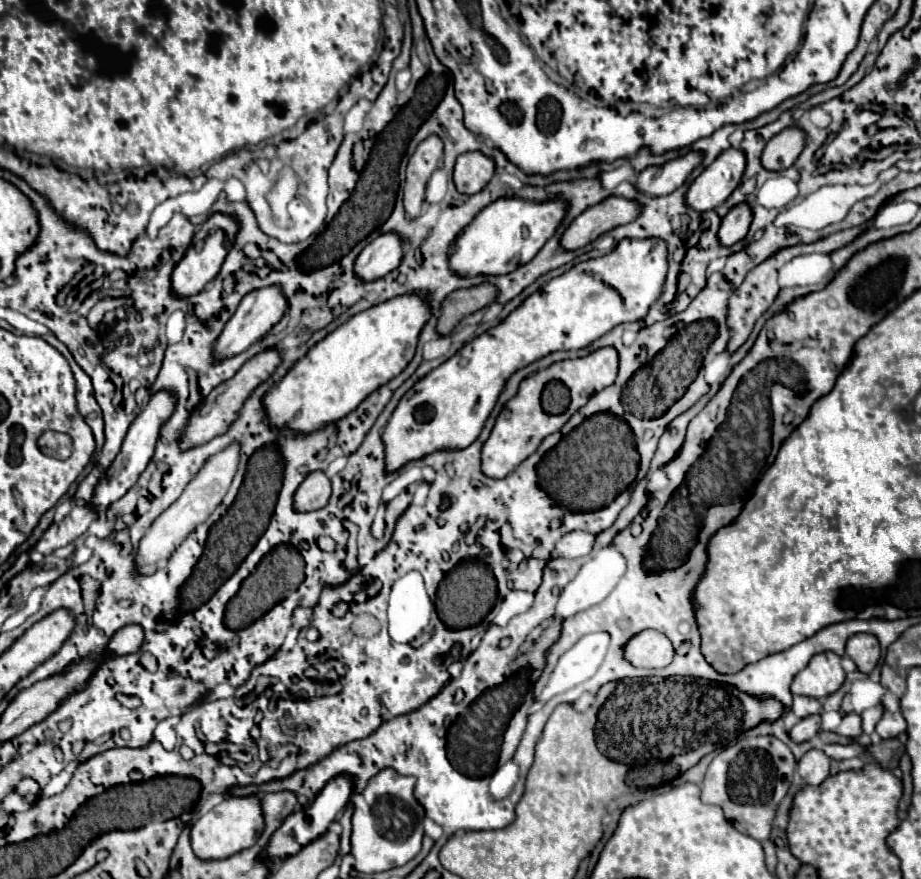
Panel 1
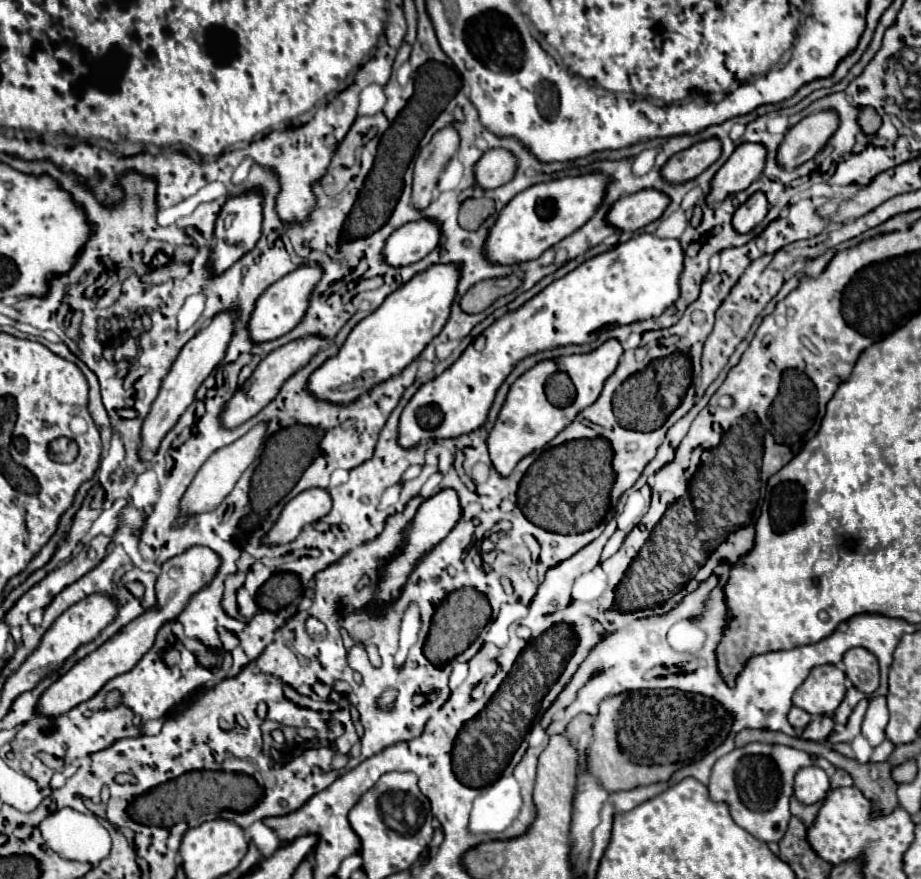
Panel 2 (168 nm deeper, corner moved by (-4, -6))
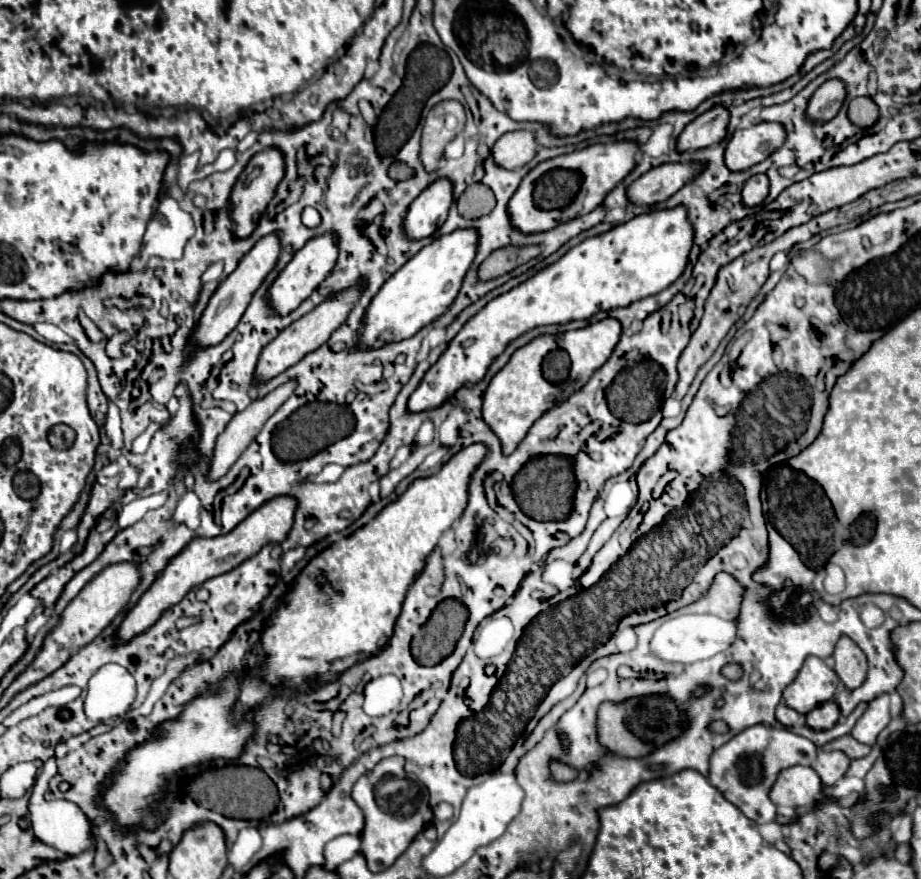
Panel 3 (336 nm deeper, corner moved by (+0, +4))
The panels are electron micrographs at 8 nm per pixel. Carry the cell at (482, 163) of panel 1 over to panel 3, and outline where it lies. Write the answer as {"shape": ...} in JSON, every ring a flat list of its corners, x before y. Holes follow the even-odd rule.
{"shape":[[511,131,493,145,491,155,497,165,505,169,519,169,537,155,537,147,539,143,531,131]]}

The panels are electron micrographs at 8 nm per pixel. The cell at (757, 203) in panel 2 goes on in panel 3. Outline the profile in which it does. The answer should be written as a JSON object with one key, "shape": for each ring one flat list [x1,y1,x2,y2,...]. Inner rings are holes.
{"shape":[[753,175,751,179,747,179,745,187,743,187,743,203,747,207,755,207,759,205,765,197,769,195,769,179,767,175]]}

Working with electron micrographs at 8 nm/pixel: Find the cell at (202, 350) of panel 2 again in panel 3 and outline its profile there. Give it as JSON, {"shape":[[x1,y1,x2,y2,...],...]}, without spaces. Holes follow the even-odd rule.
{"shape":[[269,233,265,237,261,237,253,249,239,261,237,269,221,281,219,289,215,291,215,295,211,297,201,321,197,323,197,329,193,331,191,335,191,343,193,345,199,345,199,347,211,347,211,345,217,345,225,339,227,333,231,333,235,329,235,325,239,323,241,315,245,313,253,293,259,289,259,285,263,283,263,279,267,277,267,273,275,267,277,259,279,259,279,251,281,251,281,243,279,243,279,235,275,233]]}

